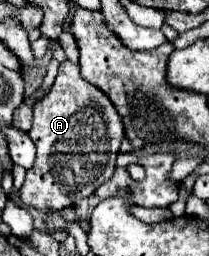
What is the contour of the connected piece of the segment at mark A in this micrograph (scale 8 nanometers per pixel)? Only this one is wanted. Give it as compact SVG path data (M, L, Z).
M64 60L48 96L34 104L34 122L28 134L38 152L34 168L26 172L20 188L20 200L28 208L46 212L76 206L82 198L92 196L102 182L110 180L124 140L124 126L110 98L80 76L78 64Z

